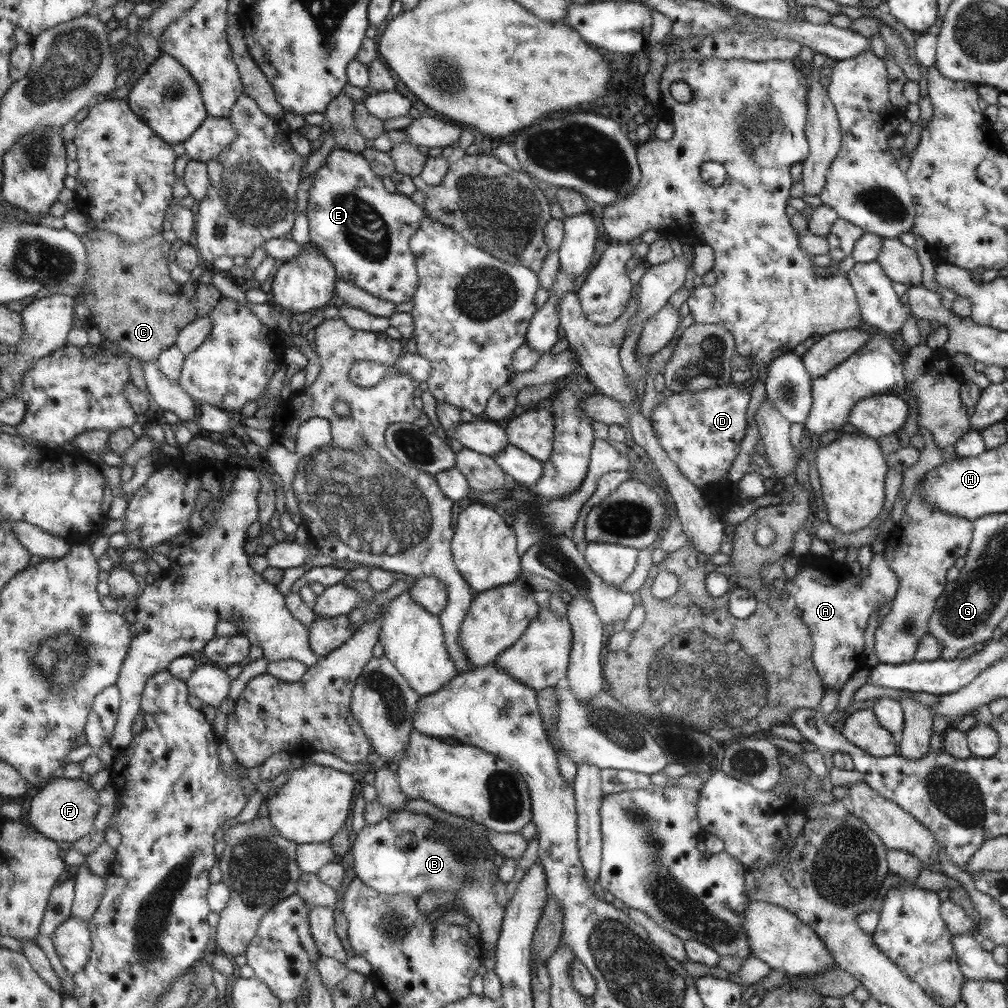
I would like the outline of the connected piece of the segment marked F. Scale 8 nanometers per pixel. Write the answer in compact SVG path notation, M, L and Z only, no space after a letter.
M61 776L48 783L30 802L28 820L32 828L42 832L51 840L74 843L95 830L96 818L102 807L100 793L90 783L79 778Z

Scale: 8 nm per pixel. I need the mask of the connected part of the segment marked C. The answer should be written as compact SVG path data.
M99 228L89 230L82 235L82 238L89 254L89 276L91 276L86 284L86 300L90 303L93 313L88 323L96 326L103 338L117 344L125 353L129 353L141 362L158 361L162 352L176 346L179 335L188 324L209 315L224 297L217 290L215 283L179 284L179 280L171 276L172 242L167 242L162 232L137 244L129 243L114 232Z

